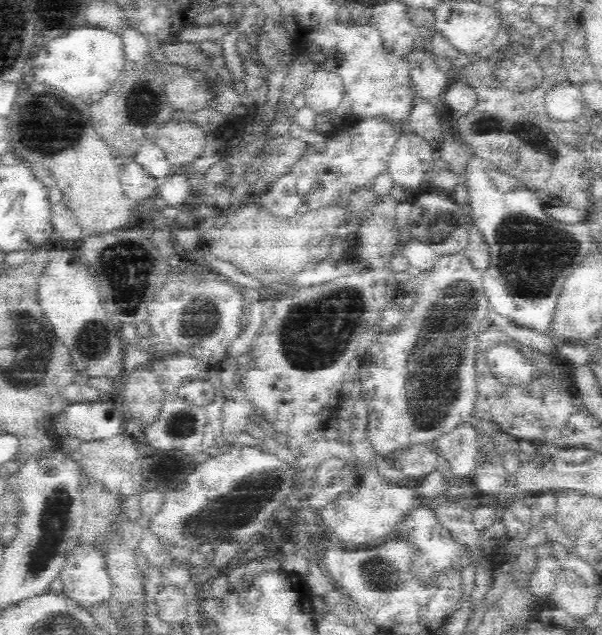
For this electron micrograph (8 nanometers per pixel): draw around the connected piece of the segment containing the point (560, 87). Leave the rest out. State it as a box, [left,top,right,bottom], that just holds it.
[544,79,584,121]

